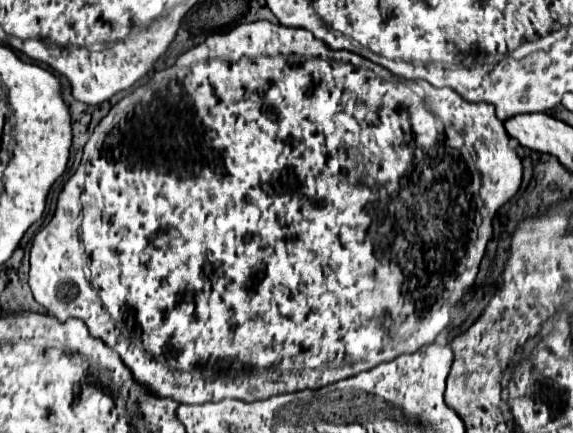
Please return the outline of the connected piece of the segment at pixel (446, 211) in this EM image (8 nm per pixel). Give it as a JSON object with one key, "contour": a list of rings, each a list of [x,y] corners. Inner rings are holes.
{"contour":[[[259,20],[259,22],[251,22],[251,24],[239,24],[235,28],[231,28],[225,34],[213,34],[207,36],[205,42],[193,46],[191,50],[183,52],[177,62],[165,70],[155,72],[147,84],[137,86],[137,92],[125,96],[123,100],[119,100],[109,114],[97,124],[95,132],[91,134],[89,142],[85,144],[83,150],[83,190],[81,190],[81,166],[77,168],[77,172],[69,178],[69,182],[63,186],[59,200],[57,200],[57,210],[53,220],[41,230],[37,232],[37,236],[33,238],[33,246],[31,246],[31,270],[29,270],[29,286],[31,292],[35,296],[35,300],[39,304],[43,304],[55,318],[59,318],[61,322],[67,318],[79,318],[87,324],[91,336],[101,338],[111,350],[115,350],[119,354],[119,358],[123,360],[123,364],[133,372],[133,378],[139,384],[147,384],[157,396],[161,398],[173,398],[181,404],[203,404],[203,402],[219,402],[223,398],[237,398],[237,400],[245,400],[245,402],[253,402],[253,400],[263,400],[275,394],[285,394],[285,392],[299,392],[305,388],[321,388],[325,384],[333,384],[339,382],[343,378],[351,378],[359,372],[371,370],[381,362],[389,362],[393,358],[397,358],[403,352],[415,352],[425,344],[431,344],[441,330],[447,326],[451,314],[455,312],[455,308],[461,304],[465,288],[473,286],[477,270],[479,270],[479,262],[485,254],[487,242],[493,238],[493,218],[495,212],[507,204],[519,190],[521,186],[521,174],[523,174],[523,166],[521,160],[517,158],[515,150],[509,148],[509,136],[503,128],[503,122],[497,120],[495,116],[495,106],[493,104],[471,104],[467,100],[463,100],[455,90],[451,88],[435,88],[431,84],[427,84],[424,80],[407,80],[395,76],[395,74],[385,74],[379,72],[379,68],[375,68],[373,64],[369,64],[369,60],[359,58],[357,54],[351,54],[347,50],[331,50],[329,46],[325,46],[321,40],[313,38],[311,32],[301,30],[301,28],[287,28],[281,24],[273,24],[267,20]],[[421,162],[427,162],[427,168],[421,168]]]}

